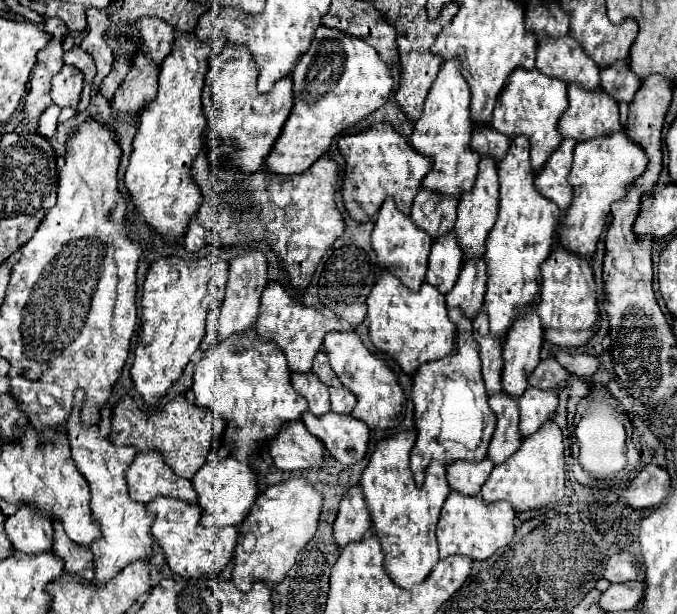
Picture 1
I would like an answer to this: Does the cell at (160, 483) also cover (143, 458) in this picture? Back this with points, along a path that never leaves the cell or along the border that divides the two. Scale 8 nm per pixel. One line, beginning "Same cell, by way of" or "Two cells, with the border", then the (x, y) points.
Same cell, by way of (152, 488), (153, 462)

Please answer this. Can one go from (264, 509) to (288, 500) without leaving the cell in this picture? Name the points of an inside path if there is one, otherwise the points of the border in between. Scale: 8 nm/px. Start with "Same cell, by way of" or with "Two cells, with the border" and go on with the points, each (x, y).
Same cell, by way of (276, 505)

